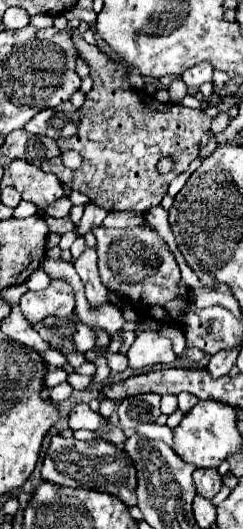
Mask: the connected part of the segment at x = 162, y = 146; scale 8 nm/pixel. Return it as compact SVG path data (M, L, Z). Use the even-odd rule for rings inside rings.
M74 29L74 45L90 65L94 81L92 91L80 113L80 129L70 139L58 139L60 151L76 149L82 155L82 165L72 171L62 165L60 157L44 161L40 167L54 173L60 183L72 183L72 189L84 193L98 207L108 211L142 211L160 205L172 177L184 173L200 153L200 137L210 129L212 117L204 111L184 105L158 103L146 91L132 89L128 83L128 67L100 53L96 45L88 45L78 29ZM170 157L174 169L166 175L158 173L158 161Z

